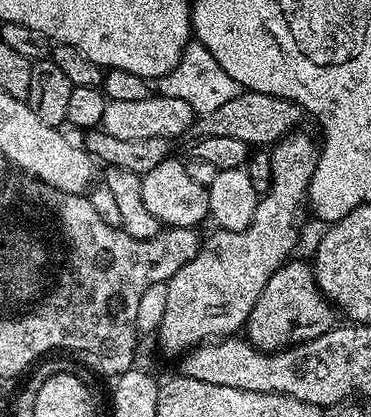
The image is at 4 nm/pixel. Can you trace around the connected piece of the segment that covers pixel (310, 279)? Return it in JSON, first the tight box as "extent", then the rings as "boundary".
{"extent":[242,258,338,351],"boundary":[[[293,258],[284,262],[266,281],[266,289],[262,289],[262,297],[254,301],[254,309],[250,309],[250,317],[245,321],[242,331],[249,343],[253,343],[260,351],[278,351],[288,342],[309,343],[314,337],[322,337],[322,333],[332,330],[338,323],[338,312],[327,297],[321,293],[316,284],[316,274],[307,262]]]}

